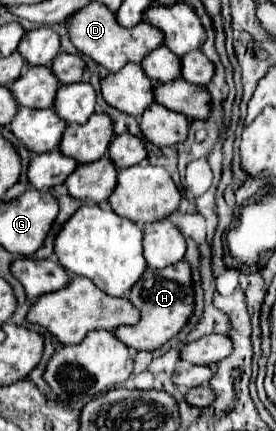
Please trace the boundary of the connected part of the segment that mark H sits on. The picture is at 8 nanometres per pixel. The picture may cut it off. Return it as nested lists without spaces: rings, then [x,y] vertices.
[[[186,260],[166,266],[162,270],[148,268],[130,292],[130,302],[140,310],[140,322],[134,326],[120,326],[116,336],[134,350],[156,350],[188,324],[194,312],[194,286],[192,268]]]

